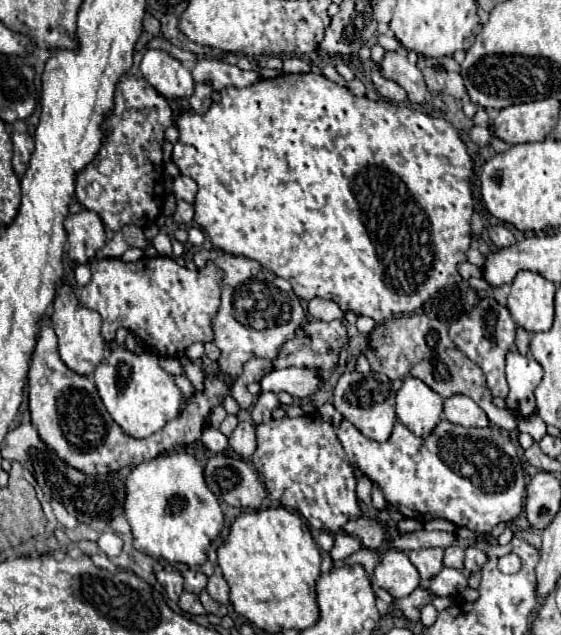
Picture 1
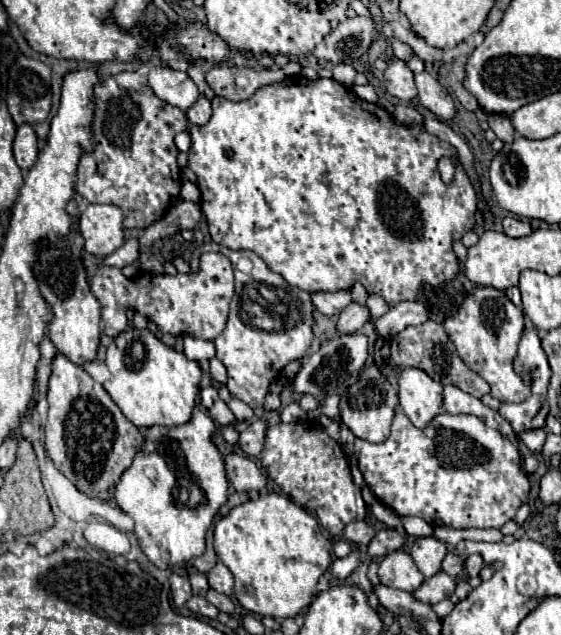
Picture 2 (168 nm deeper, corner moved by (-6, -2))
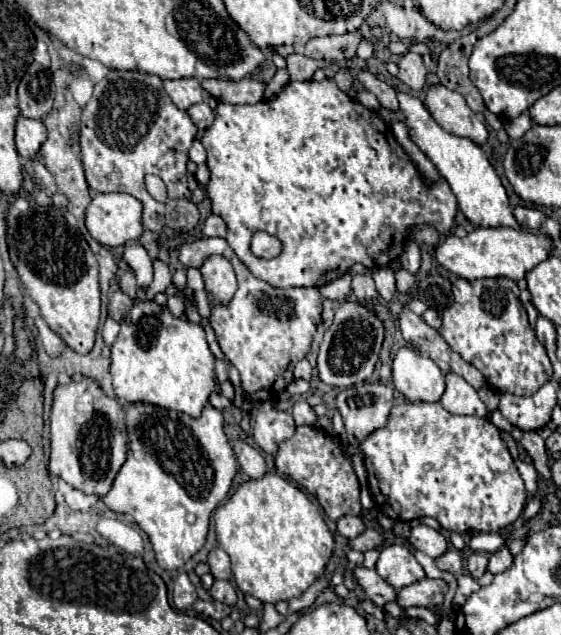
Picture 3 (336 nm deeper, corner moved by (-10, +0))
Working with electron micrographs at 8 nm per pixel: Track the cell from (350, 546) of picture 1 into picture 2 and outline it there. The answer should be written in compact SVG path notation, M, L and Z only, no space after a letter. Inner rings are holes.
M354 549L348 557L344 557L344 559L336 559L334 563L332 563L332 575L336 577L336 579L340 579L340 581L344 581L344 579L348 579L350 577L350 573L360 565L360 551L358 549Z

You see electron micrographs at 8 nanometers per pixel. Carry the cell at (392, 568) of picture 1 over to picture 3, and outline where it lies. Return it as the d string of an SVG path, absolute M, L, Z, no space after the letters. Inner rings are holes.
M386 545L380 551L376 571L394 589L402 589L426 577L422 565L416 561L412 551L404 545Z

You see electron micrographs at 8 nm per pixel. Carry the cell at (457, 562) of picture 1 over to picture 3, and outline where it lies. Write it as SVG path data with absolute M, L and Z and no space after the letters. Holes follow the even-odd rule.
M446 551L444 555L440 555L440 557L436 559L436 567L438 567L440 571L450 571L450 573L458 575L458 573L462 571L464 563L462 563L462 557L460 557L458 551Z

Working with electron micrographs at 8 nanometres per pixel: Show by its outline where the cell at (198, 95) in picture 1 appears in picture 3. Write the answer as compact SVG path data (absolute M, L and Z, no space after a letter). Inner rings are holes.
M196 103L196 105L192 105L192 107L188 109L188 115L192 117L192 121L196 123L196 127L198 127L200 133L202 133L206 127L210 127L212 121L214 121L214 111L210 109L208 103Z

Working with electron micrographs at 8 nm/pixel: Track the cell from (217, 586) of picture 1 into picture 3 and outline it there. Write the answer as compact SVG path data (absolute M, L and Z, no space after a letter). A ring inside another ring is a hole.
M214 547L208 555L208 565L210 565L210 573L214 575L214 579L224 579L230 581L232 579L232 571L230 571L230 557L226 555L224 549Z

